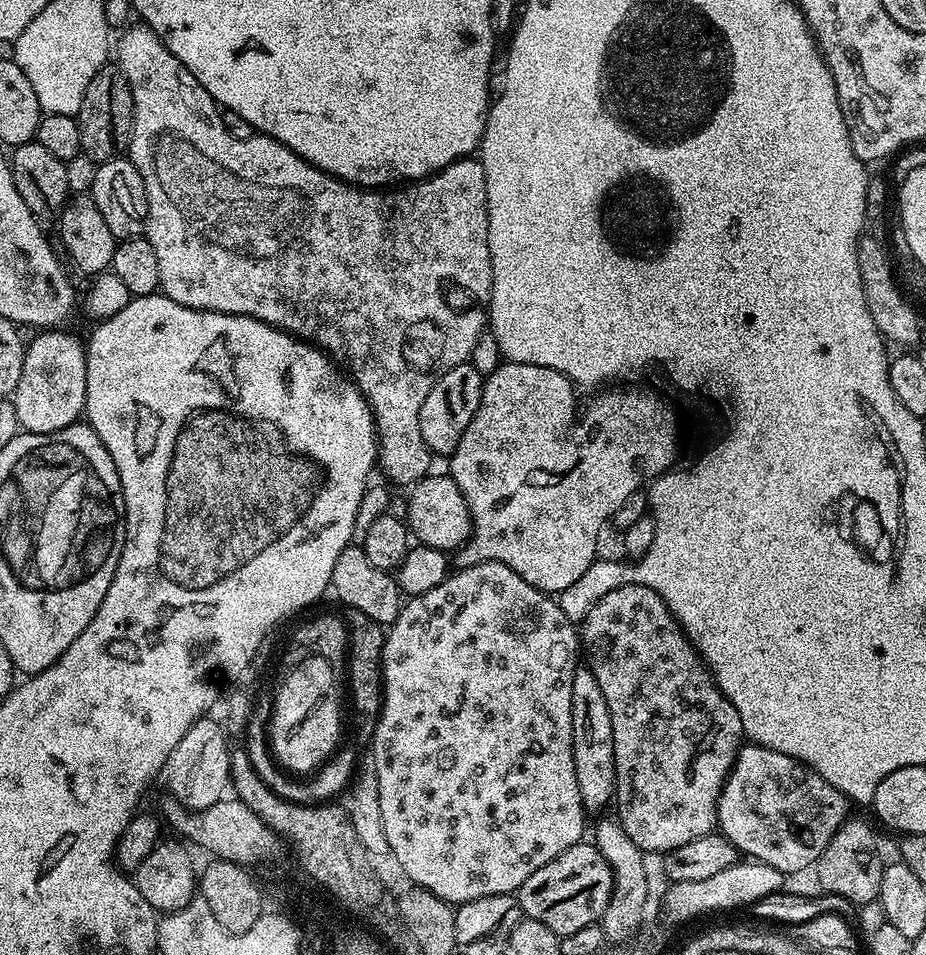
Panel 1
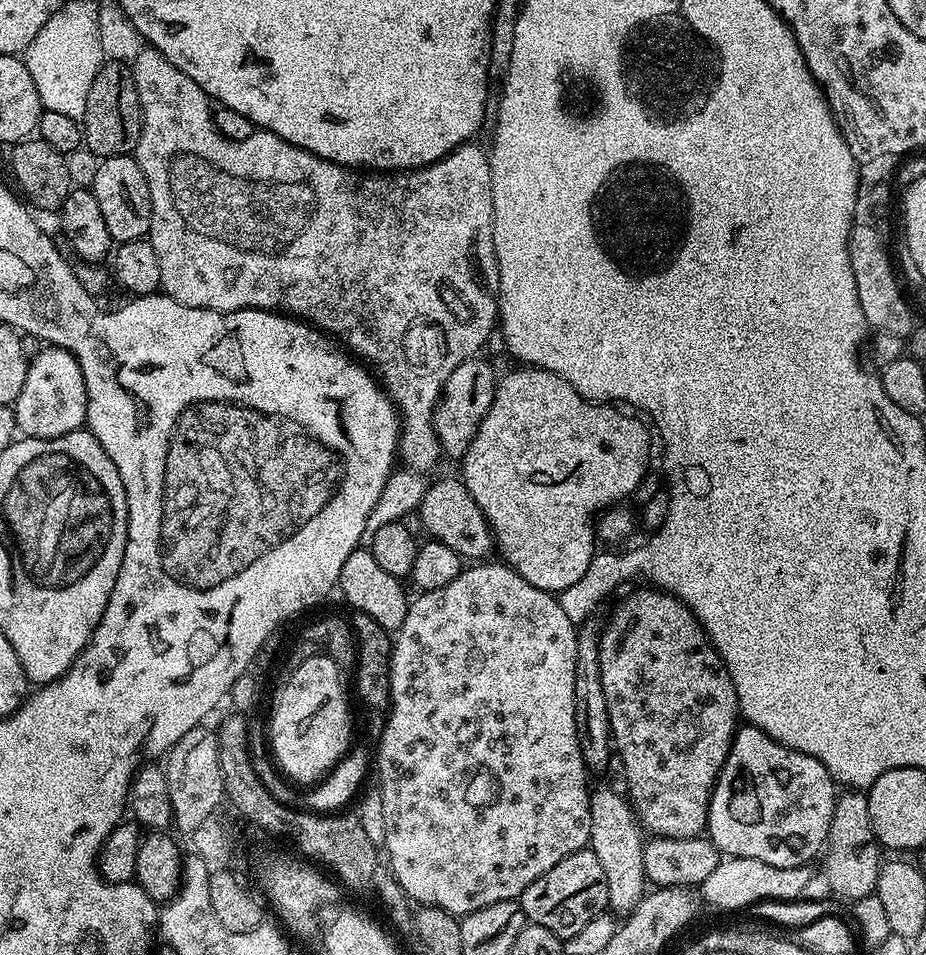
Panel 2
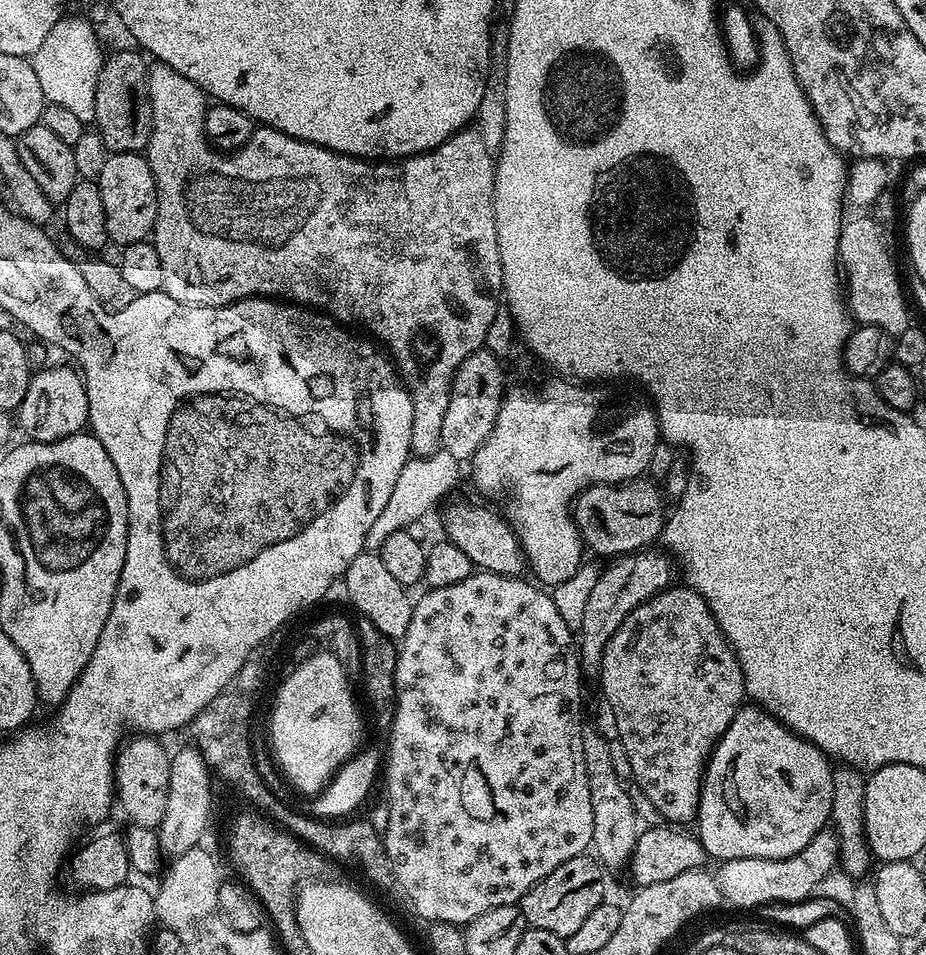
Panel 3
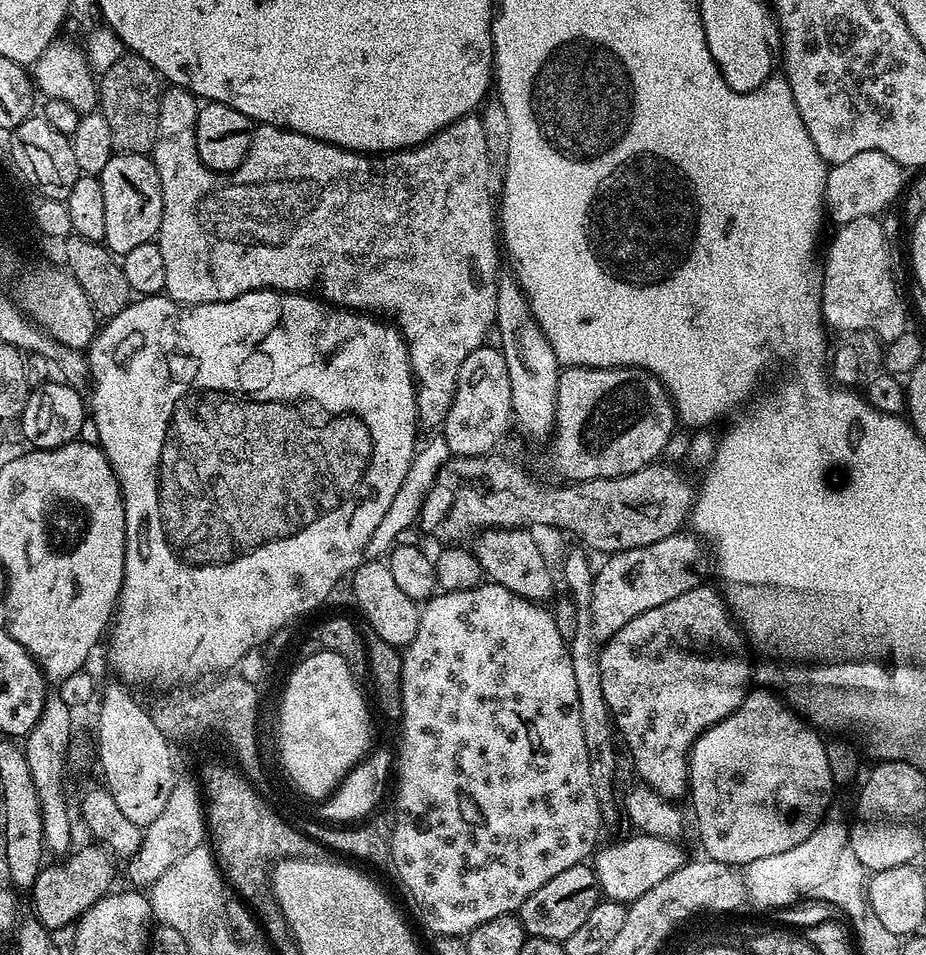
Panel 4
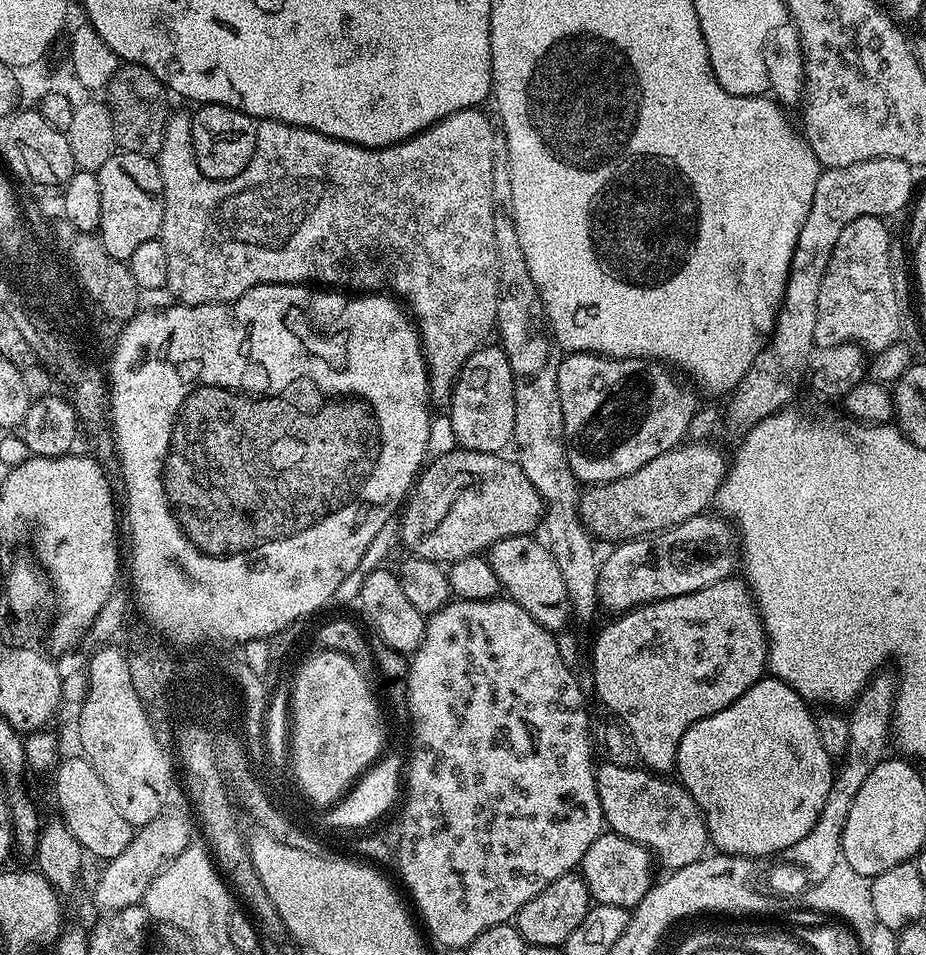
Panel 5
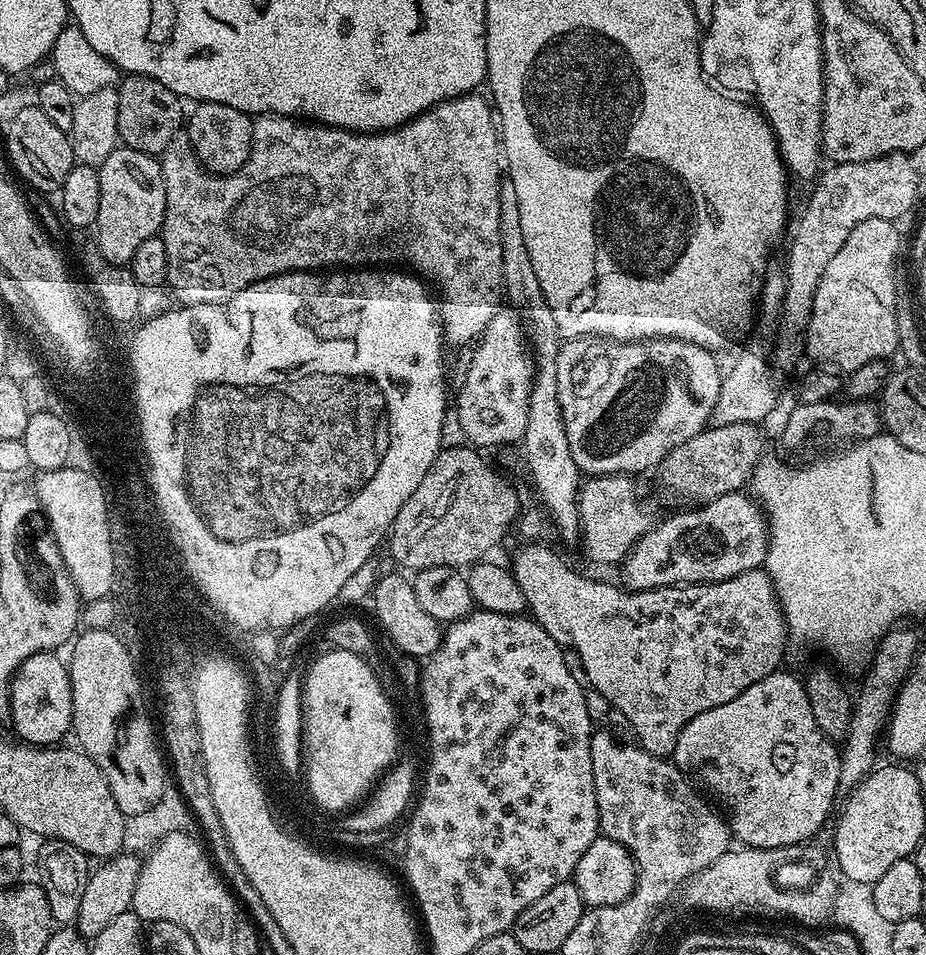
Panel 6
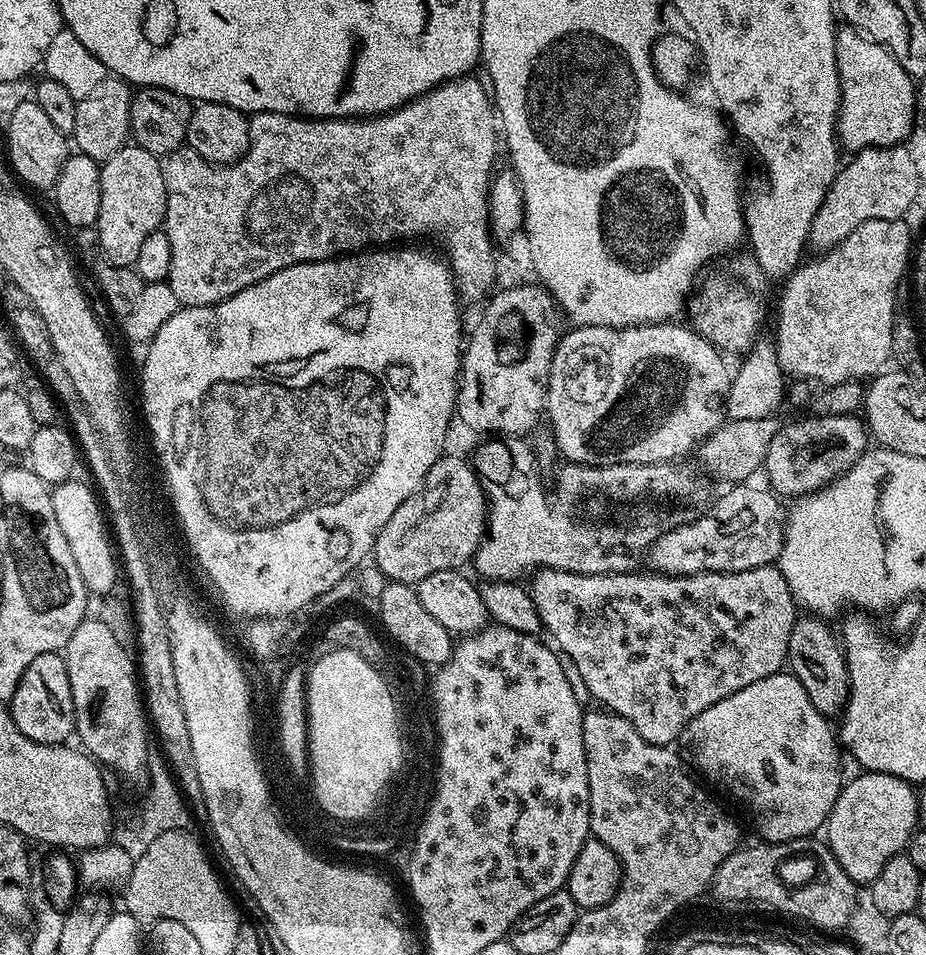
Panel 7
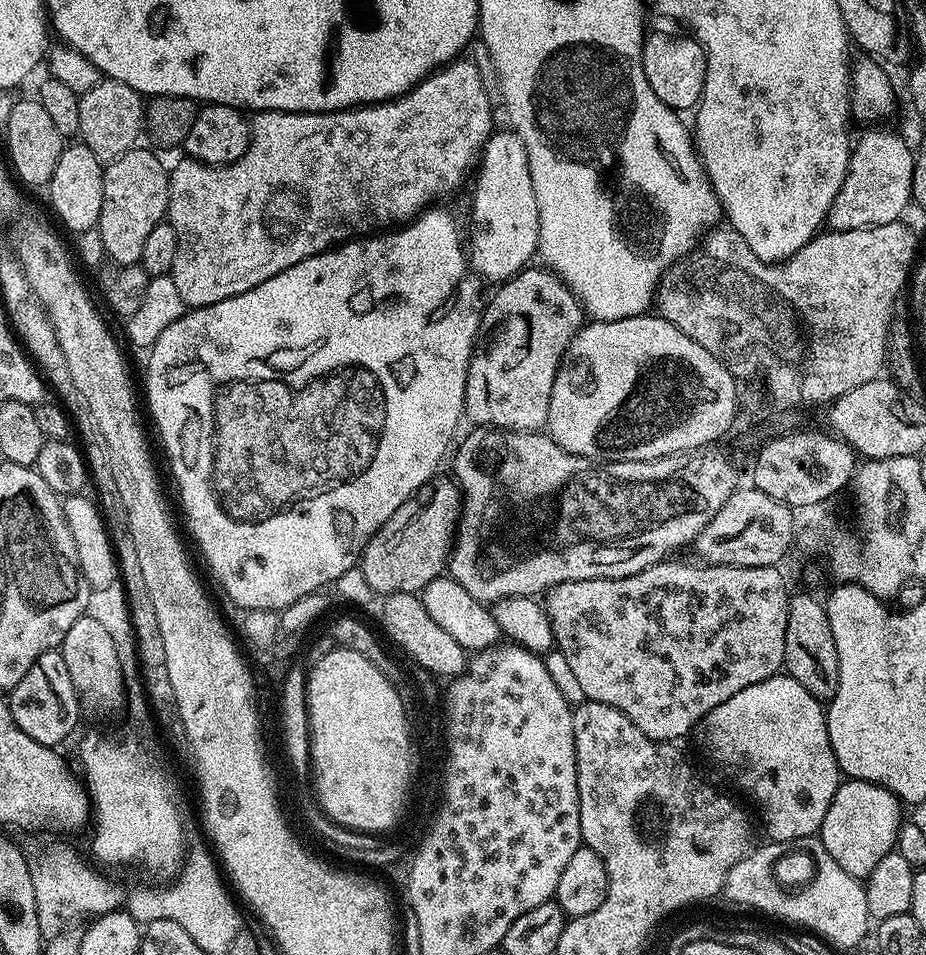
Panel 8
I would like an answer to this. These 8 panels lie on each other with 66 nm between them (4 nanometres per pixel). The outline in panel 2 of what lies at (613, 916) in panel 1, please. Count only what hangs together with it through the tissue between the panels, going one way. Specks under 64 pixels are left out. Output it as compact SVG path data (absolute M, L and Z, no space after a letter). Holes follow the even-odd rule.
M596 787L589 793L591 798L589 848L602 865L606 874L609 911L623 918L632 913L644 899L648 883L645 878L645 841L639 821L631 803L606 787ZM642 837L642 838L641 838Z

